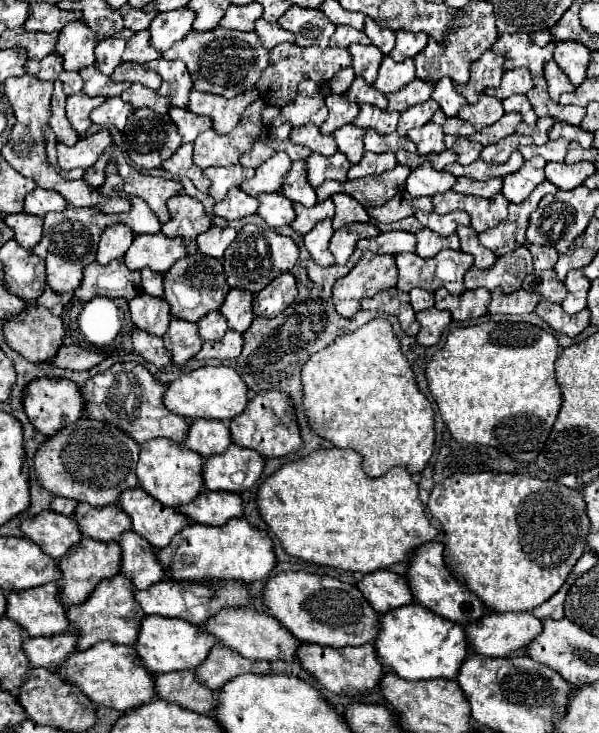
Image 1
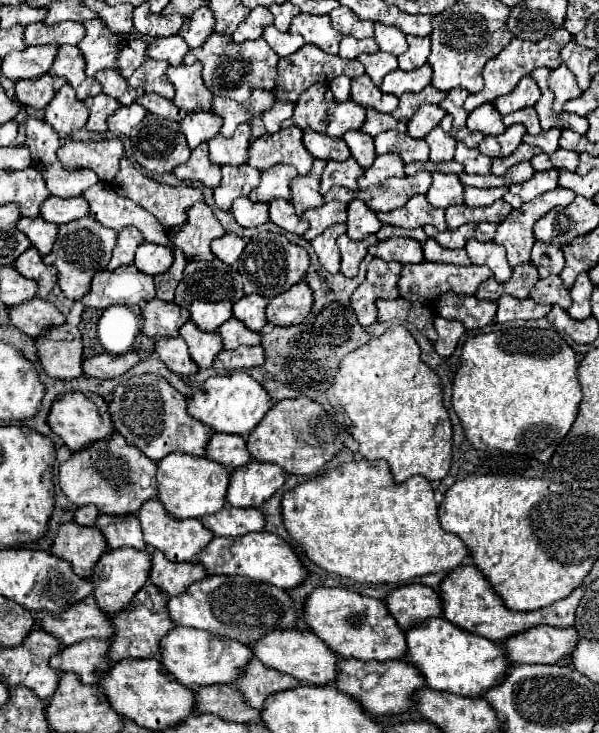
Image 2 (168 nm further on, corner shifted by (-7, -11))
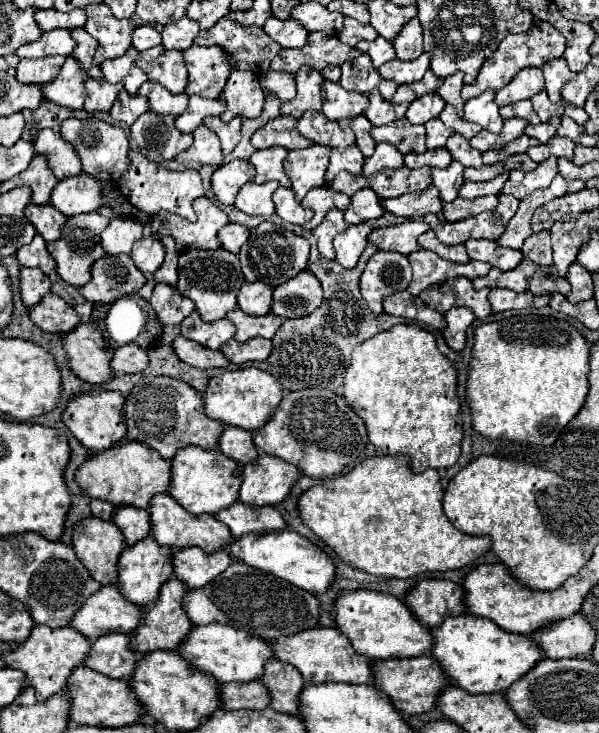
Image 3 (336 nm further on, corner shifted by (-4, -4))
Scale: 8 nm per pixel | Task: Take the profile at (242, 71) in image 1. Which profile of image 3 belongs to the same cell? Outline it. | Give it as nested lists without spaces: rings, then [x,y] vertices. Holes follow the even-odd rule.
[[[228,18],[206,32],[200,32],[194,40],[198,46],[220,46],[234,58],[234,70],[250,70],[256,76],[268,72],[272,58],[280,52],[280,46],[262,32],[262,28],[242,28]]]

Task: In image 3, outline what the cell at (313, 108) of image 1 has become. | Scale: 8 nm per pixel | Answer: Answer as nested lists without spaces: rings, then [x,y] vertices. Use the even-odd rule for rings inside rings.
[[[302,68],[302,72],[298,72],[296,76],[298,94],[292,102],[282,104],[280,114],[300,118],[306,110],[322,112],[322,82],[324,76],[320,72],[314,72],[312,68]]]

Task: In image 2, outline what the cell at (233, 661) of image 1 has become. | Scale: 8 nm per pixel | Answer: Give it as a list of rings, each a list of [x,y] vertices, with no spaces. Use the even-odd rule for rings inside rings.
[[[251,659],[249,665],[245,667],[243,677],[237,683],[233,683],[233,687],[237,687],[243,693],[245,701],[259,711],[263,709],[263,703],[269,695],[293,689],[297,685],[299,685],[297,679],[265,667],[259,659]]]

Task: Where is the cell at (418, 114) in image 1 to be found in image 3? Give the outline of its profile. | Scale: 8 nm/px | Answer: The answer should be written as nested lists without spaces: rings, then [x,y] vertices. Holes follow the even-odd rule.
[[[432,92],[430,96],[422,96],[412,102],[406,112],[406,118],[410,120],[410,124],[426,124],[428,120],[438,118],[444,106],[444,100],[436,92]]]

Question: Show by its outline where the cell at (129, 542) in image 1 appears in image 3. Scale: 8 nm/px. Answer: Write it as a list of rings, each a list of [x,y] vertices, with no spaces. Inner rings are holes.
[[[192,546],[172,554],[174,576],[188,588],[202,588],[214,576],[224,572],[228,564],[232,564],[232,560],[224,550],[206,554],[200,548]]]

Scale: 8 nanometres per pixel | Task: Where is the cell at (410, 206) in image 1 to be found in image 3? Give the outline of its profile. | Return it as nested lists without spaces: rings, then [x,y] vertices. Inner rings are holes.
[[[430,186],[424,192],[410,192],[406,196],[398,196],[392,200],[380,202],[386,212],[392,212],[396,216],[404,218],[422,218],[426,214],[438,216],[440,222],[446,222],[442,214],[442,202],[438,200],[438,188]]]

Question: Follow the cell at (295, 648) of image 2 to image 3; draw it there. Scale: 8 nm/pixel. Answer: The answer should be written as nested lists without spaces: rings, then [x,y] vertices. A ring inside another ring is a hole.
[[[312,628],[302,630],[292,636],[280,636],[270,644],[274,658],[284,664],[292,664],[302,676],[306,684],[322,684],[322,682],[348,682],[348,684],[372,684],[370,660],[358,652],[354,652],[352,644],[346,636],[336,628]]]

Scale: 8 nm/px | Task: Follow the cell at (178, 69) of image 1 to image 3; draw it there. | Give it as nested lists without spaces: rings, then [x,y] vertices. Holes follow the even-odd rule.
[[[190,46],[182,56],[188,68],[188,84],[184,92],[188,96],[198,94],[202,98],[220,98],[224,82],[232,72],[226,52],[216,46]]]

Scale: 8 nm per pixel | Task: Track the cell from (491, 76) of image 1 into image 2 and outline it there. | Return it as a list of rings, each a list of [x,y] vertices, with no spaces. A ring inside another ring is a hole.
[[[557,29],[553,31],[553,35],[533,43],[533,41],[523,41],[523,39],[513,39],[497,57],[493,57],[491,61],[487,61],[487,65],[483,67],[483,79],[485,79],[485,87],[483,91],[475,93],[475,95],[469,95],[465,99],[465,111],[473,111],[475,107],[483,105],[483,103],[489,103],[489,101],[495,101],[497,97],[501,95],[507,95],[515,89],[515,85],[519,83],[519,79],[523,75],[529,75],[533,73],[533,69],[537,67],[547,67],[547,69],[555,69],[559,67],[563,61],[561,61],[561,47],[567,45],[571,41],[571,33],[567,29]]]

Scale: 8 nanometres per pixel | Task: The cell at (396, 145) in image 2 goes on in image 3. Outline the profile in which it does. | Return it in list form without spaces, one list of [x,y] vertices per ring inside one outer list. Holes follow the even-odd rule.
[[[406,118],[396,120],[394,124],[388,124],[388,126],[374,126],[370,134],[376,142],[388,142],[388,144],[396,146],[400,150],[400,154],[426,152],[424,126],[414,126]]]

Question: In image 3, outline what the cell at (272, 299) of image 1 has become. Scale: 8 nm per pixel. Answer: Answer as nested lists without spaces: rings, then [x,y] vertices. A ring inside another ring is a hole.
[[[306,270],[300,272],[294,280],[288,280],[286,284],[274,290],[272,312],[276,316],[286,316],[286,318],[308,316],[318,308],[320,302],[322,302],[320,282],[312,272]]]

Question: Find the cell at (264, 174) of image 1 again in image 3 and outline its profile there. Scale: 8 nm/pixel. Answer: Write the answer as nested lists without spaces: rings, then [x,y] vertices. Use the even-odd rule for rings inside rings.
[[[270,148],[270,150],[256,150],[250,158],[250,162],[256,168],[256,176],[254,176],[254,184],[262,184],[268,180],[276,180],[280,186],[288,188],[290,180],[286,178],[286,174],[282,172],[282,162],[286,160],[288,150],[286,148]]]

